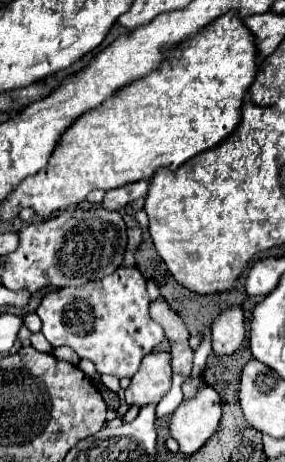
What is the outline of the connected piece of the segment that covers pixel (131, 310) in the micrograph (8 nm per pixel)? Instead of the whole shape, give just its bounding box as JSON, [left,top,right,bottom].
[36,267,164,379]

